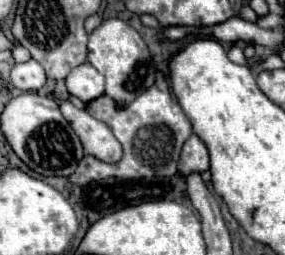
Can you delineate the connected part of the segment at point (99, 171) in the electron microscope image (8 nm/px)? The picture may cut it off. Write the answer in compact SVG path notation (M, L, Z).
M157 74L153 88L145 90L131 104L119 108L111 98L99 96L87 104L87 112L105 122L115 138L123 144L123 158L117 164L103 164L97 158L86 155L77 165L77 172L71 176L71 182L83 186L91 180L103 180L109 176L117 178L153 178L153 176L175 176L177 162L183 142L193 134L189 120L185 118L181 106L171 96L169 86L163 74Z

